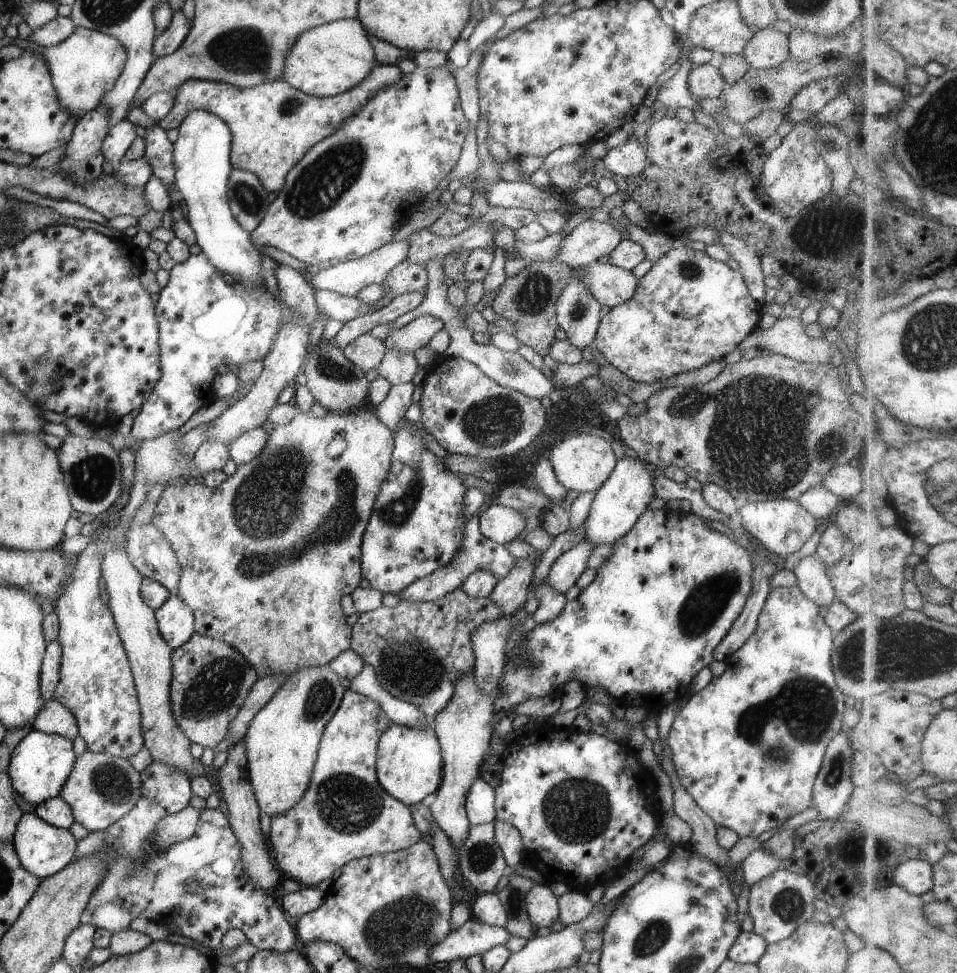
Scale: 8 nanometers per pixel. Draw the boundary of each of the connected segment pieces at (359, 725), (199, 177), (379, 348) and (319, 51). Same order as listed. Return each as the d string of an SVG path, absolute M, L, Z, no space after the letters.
M345 689L337 710L323 729L309 784L301 795L301 800L283 814L270 816L268 838L273 848L273 863L280 873L287 874L289 879L300 886L315 887L350 860L400 851L424 837L416 830L410 808L389 796L378 783L375 770L377 714L377 702Z
M195 109L187 112L177 130L178 137L172 143L174 186L187 210L187 222L195 234L197 246L213 267L231 275L241 284L248 284L248 287L254 287L255 283L265 285L259 270L259 251L253 246L249 233L237 224L228 205L226 190L232 168L230 165L230 132L227 125L218 116Z
M363 333L350 340L343 348L342 353L363 372L375 369L384 355L383 341L373 338L369 333Z
M337 19L299 33L283 63L281 79L316 97L334 97L359 84L377 64L367 32L356 19Z

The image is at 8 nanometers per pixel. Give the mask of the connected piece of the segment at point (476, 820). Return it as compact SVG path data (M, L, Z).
M479 776L474 778L464 800L464 809L470 825L495 821L494 790Z

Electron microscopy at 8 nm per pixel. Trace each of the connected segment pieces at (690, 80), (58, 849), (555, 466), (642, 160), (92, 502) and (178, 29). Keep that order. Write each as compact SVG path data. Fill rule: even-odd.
M704 63L693 65L686 74L684 85L692 99L715 99L719 98L725 82L715 67Z
M23 813L17 821L12 842L19 864L33 876L42 879L55 874L69 864L77 841L67 829L60 829L43 822L33 813Z
M571 432L560 442L553 444L551 448L546 450L545 456L561 486L578 493L591 494L595 492L607 480L616 463L615 454L608 441L596 435L578 432Z
M629 138L610 148L601 160L609 172L621 178L639 174L647 165L645 147Z
M72 433L54 451L72 509L93 514L97 518L117 498L120 491L122 478L118 453L104 439L80 437Z
M181 9L172 13L170 23L162 33L156 34L152 42L154 58L162 57L173 52L182 42L190 29L190 22L185 18Z

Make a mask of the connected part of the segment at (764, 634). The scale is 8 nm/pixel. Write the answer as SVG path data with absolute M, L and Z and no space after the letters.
M797 585L792 587L774 587L769 591L761 608L755 628L739 648L724 658L726 667L719 676L711 680L689 698L677 712L669 728L667 746L672 754L672 765L679 782L695 804L719 826L733 830L739 837L753 836L756 838L765 830L775 828L786 819L801 812L810 806L812 797L812 784L819 770L827 743L836 732L842 728L850 718L851 705L845 700L844 694L836 687L832 666L830 663L830 650L832 647L833 631L824 623L824 618L819 616L818 606L803 596Z

